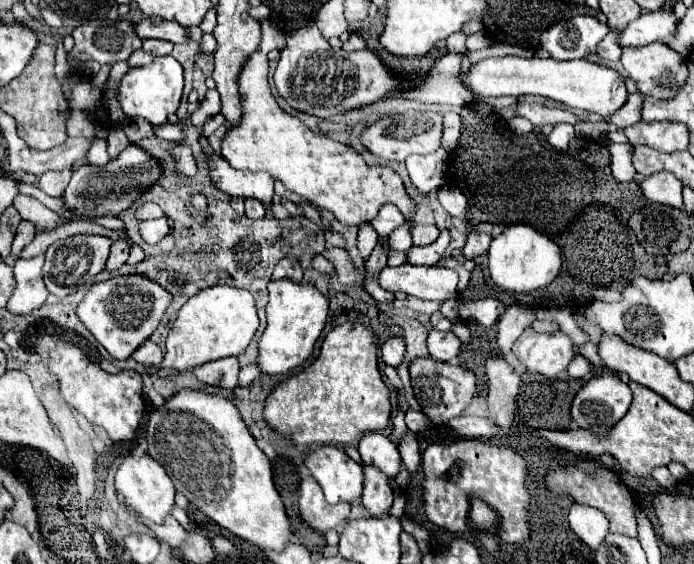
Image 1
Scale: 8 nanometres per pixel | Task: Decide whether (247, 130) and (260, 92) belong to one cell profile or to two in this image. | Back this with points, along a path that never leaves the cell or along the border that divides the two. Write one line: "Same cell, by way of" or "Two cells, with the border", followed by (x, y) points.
Same cell, by way of (260, 109)

